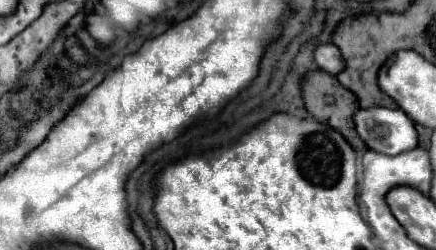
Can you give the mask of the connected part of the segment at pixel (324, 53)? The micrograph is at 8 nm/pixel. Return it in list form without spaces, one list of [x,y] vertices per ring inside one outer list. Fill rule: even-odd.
[[[319,43],[313,51],[313,59],[319,69],[329,71],[331,75],[337,75],[345,69],[345,61],[333,43]]]

